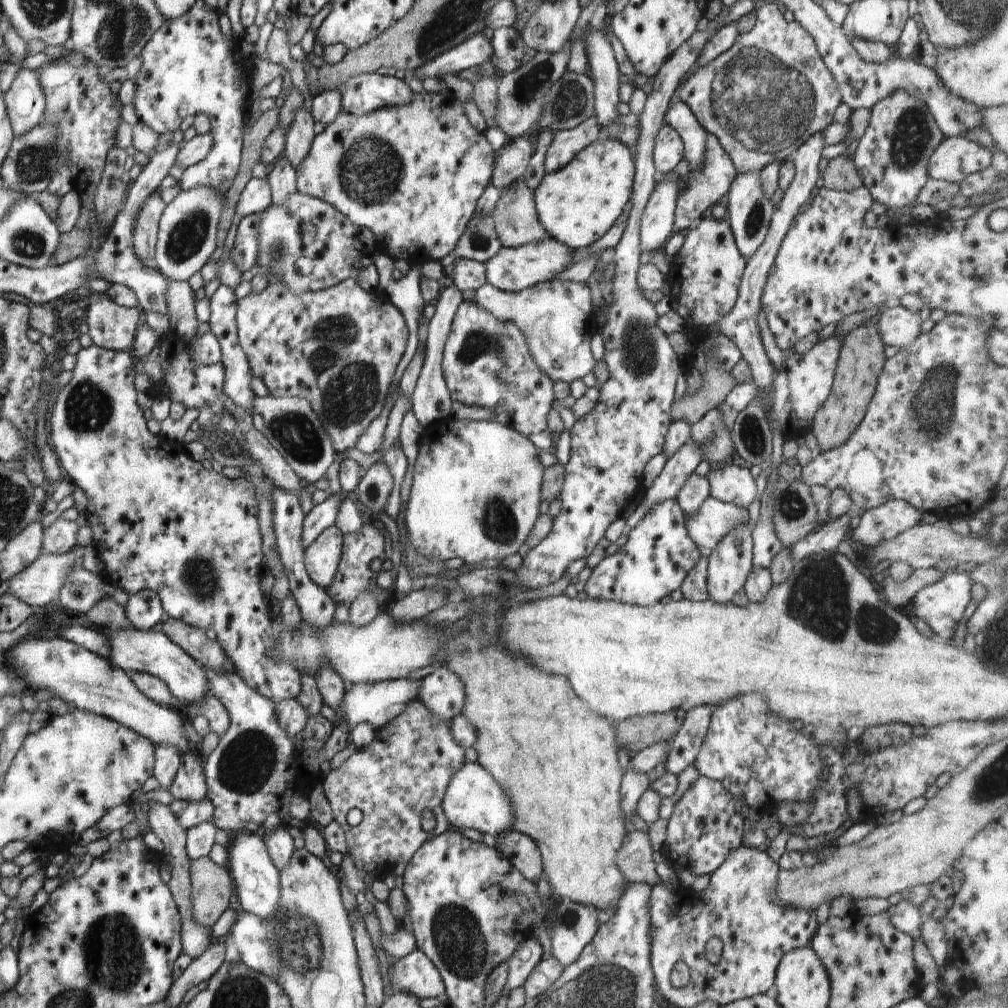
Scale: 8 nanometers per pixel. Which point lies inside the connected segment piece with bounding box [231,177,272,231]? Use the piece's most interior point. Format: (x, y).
(256, 196)

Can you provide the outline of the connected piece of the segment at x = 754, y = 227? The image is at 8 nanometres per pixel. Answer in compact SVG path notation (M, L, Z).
M738 173L725 199L726 219L730 223L738 250L748 260L753 257L754 251L765 239L768 225L774 210L771 199L764 196L764 191L759 181L759 173Z

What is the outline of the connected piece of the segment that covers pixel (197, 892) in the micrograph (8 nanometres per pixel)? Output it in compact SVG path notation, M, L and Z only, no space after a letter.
M208 857L191 861L191 913L203 927L210 928L228 908L234 889L228 868L218 866Z

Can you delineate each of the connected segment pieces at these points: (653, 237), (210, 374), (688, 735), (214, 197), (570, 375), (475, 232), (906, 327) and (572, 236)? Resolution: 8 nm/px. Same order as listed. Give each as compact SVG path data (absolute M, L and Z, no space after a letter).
M676 172L658 182L652 191L639 228L639 245L641 252L663 250L666 242L673 235L673 222L677 196L680 188L680 177Z
M170 329L157 340L152 352L143 359L135 361L137 372L145 372L150 378L150 386L145 394L147 401L162 395L172 398L172 402L182 402L187 409L200 410L205 404L215 402L223 392L225 381L224 367L221 362L213 365L199 365L191 360L190 341L180 338L175 330Z
M699 706L686 712L682 726L671 741L665 770L678 777L680 772L694 764L704 737L708 732L714 707Z
M198 185L181 192L162 211L155 246L158 270L167 278L187 281L200 271L217 247L217 228L224 194L208 185Z
M552 279L518 292L508 292L486 282L476 291L475 300L498 320L518 327L525 336L532 360L553 383L562 380L570 384L592 372L597 361L591 353L590 340L602 326L596 321L587 283Z
M474 215L454 250L440 264L444 269L449 269L458 259L486 264L502 247L492 215Z
M902 305L892 308L880 306L878 312L878 334L885 346L904 348L920 334L923 320L918 313Z
M614 136L601 137L600 140L583 148L564 168L553 173L545 173L533 193L538 220L547 230L548 236L567 244L573 251L588 248L602 238L620 217L627 214L635 175L633 157L628 146L619 139Z

